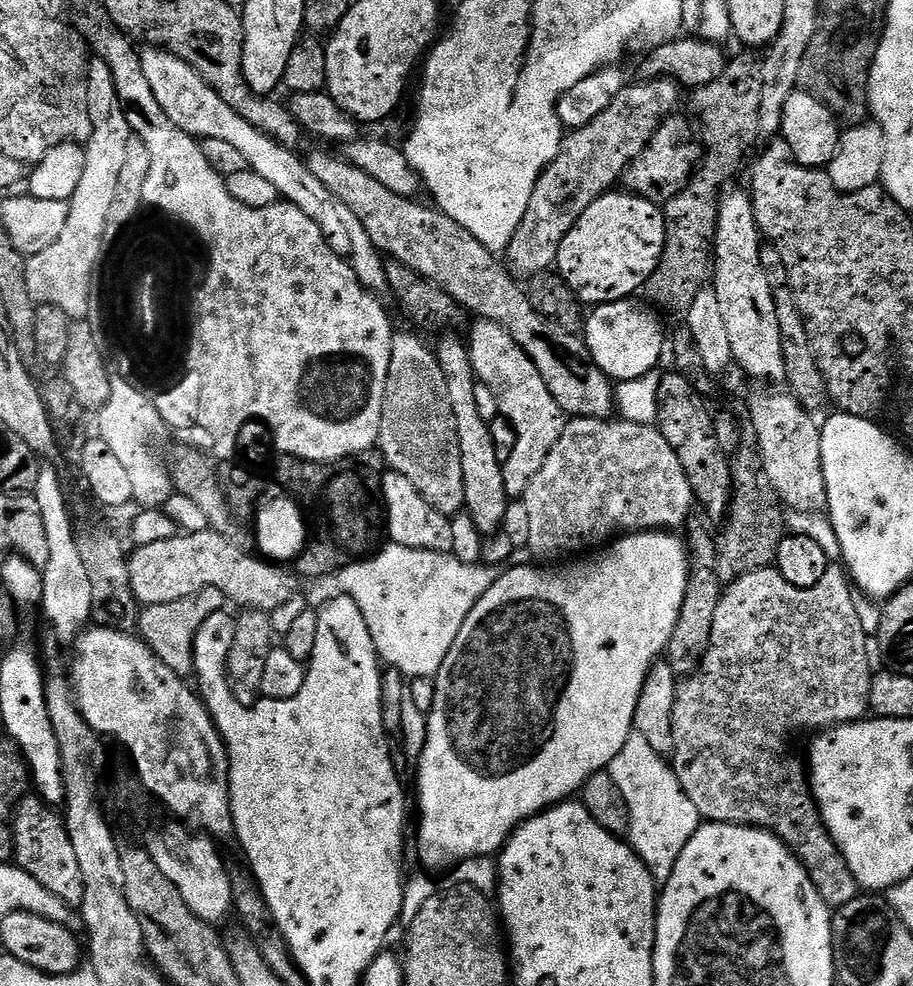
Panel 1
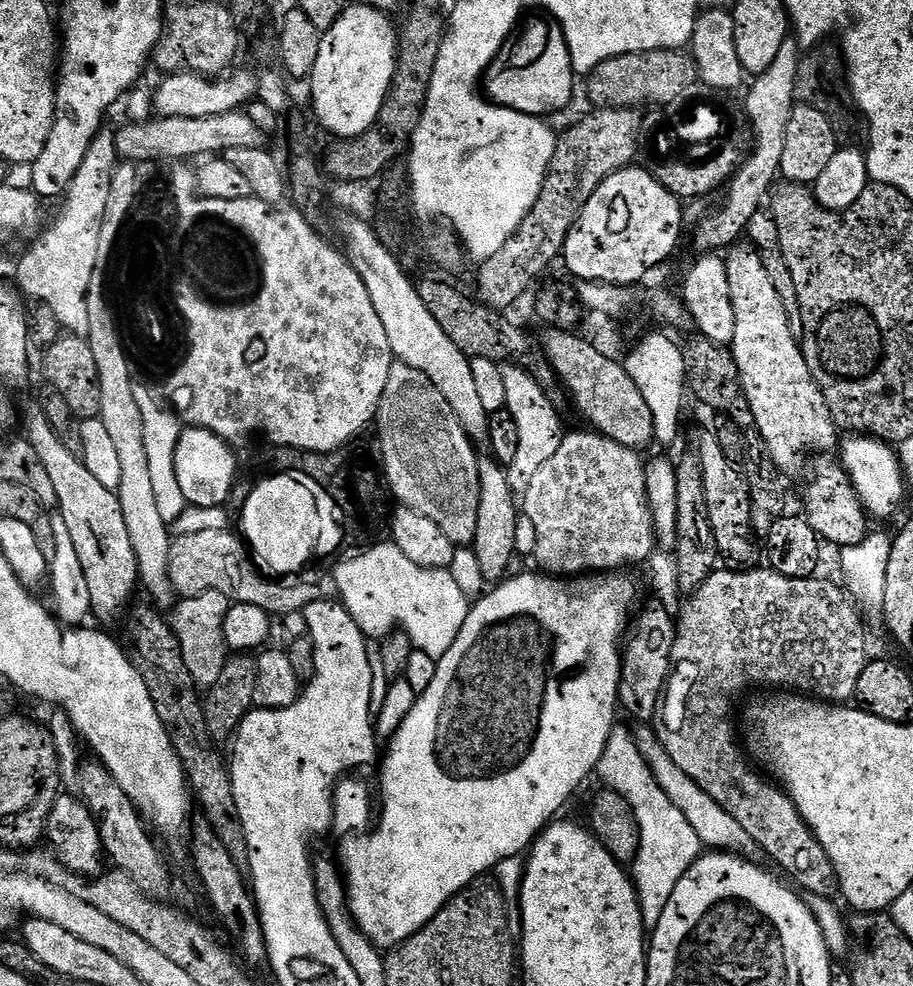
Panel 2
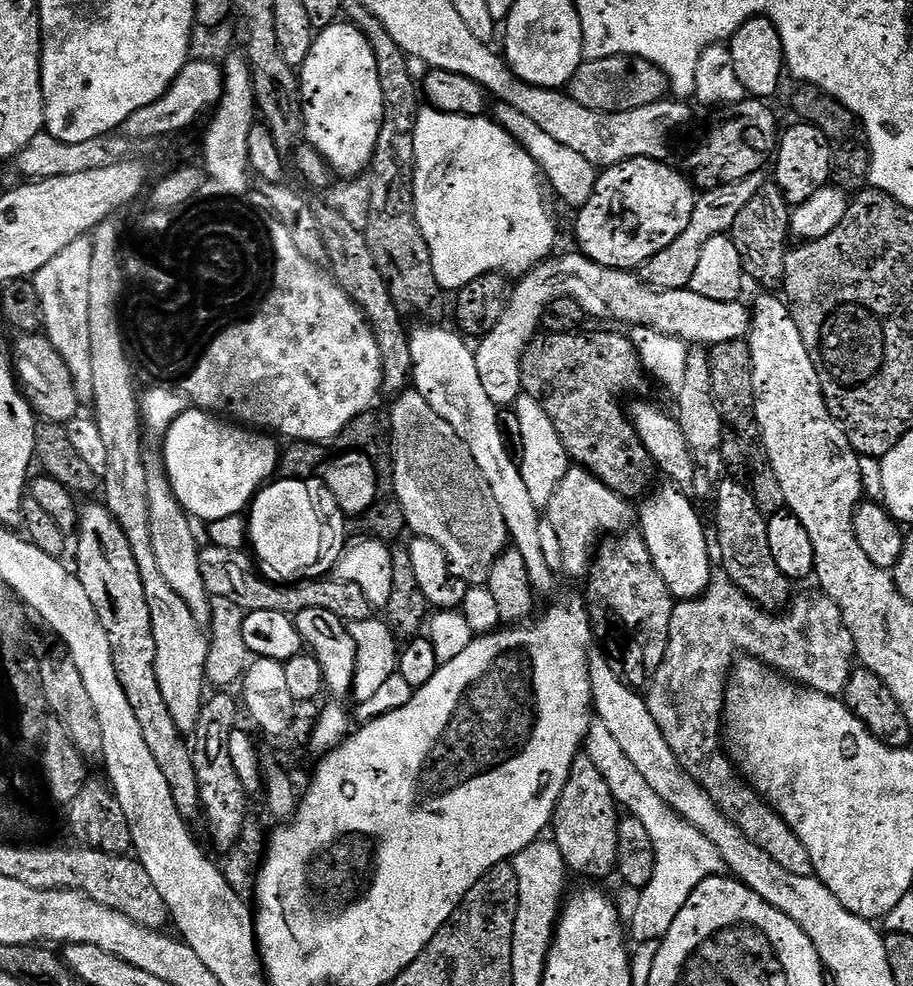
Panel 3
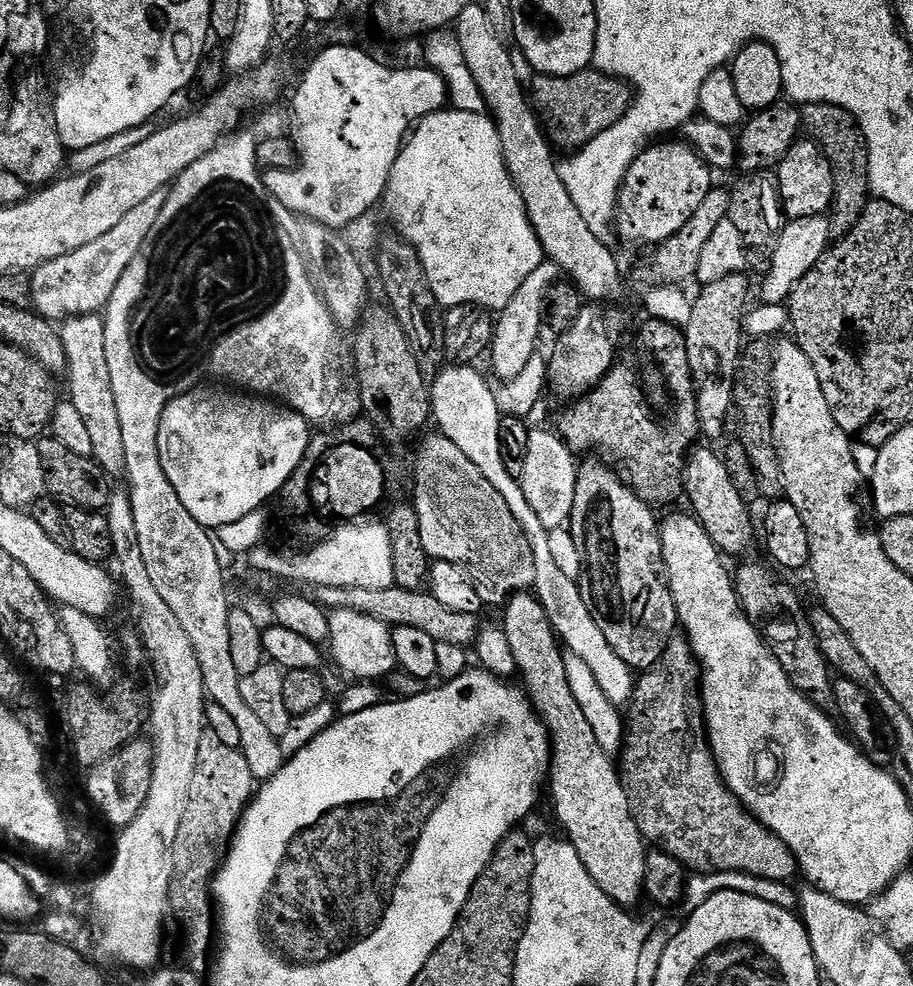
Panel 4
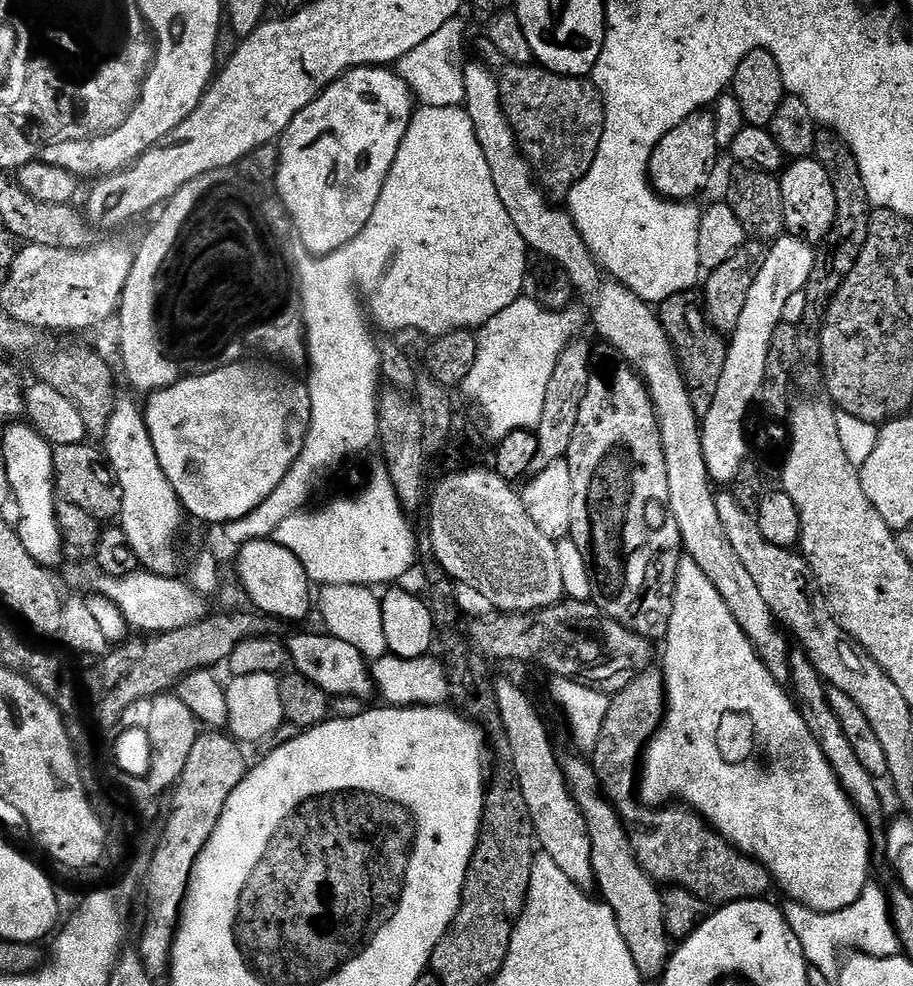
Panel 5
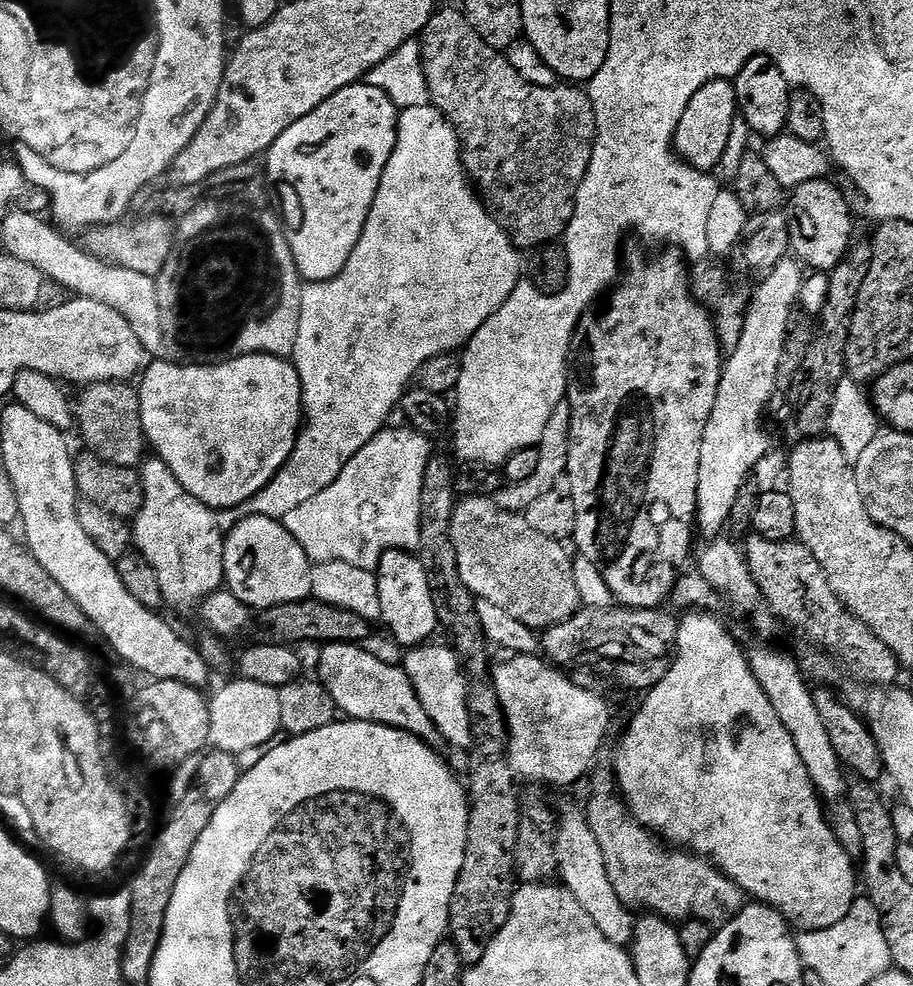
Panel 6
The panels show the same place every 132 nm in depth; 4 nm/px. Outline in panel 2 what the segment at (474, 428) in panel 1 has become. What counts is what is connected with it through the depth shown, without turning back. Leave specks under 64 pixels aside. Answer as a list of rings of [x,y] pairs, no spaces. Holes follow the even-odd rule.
[[[495,459],[480,461],[480,502],[478,504],[478,534],[474,551],[485,581],[495,586],[513,571],[512,559],[517,559],[518,500],[508,481],[508,473]]]

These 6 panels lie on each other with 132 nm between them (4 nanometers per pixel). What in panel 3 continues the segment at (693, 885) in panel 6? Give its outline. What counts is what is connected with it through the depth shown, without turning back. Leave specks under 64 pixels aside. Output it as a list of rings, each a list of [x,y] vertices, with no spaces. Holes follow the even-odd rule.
[[[713,571],[712,582],[702,595],[695,596],[692,600],[673,603],[666,658],[652,675],[652,682],[646,689],[650,714],[654,714],[658,730],[662,730],[662,738],[670,742],[670,750],[674,750],[680,767],[706,789],[710,798],[714,798],[716,805],[742,829],[750,842],[762,846],[762,850],[766,850],[766,854],[770,854],[770,858],[774,858],[774,862],[778,862],[782,870],[790,870],[790,874],[803,876],[813,875],[810,853],[806,846],[802,846],[802,838],[798,838],[798,834],[790,830],[787,822],[769,806],[763,796],[752,789],[752,785],[740,775],[736,765],[732,763],[722,739],[722,717],[724,690],[738,654],[762,660],[789,680],[806,688],[815,688],[827,696],[839,697],[843,693],[846,682],[854,671],[856,643],[850,630],[846,630],[846,622],[836,603],[826,595],[815,595],[797,595],[777,614],[754,603],[741,588],[734,586],[734,582],[724,571]]]

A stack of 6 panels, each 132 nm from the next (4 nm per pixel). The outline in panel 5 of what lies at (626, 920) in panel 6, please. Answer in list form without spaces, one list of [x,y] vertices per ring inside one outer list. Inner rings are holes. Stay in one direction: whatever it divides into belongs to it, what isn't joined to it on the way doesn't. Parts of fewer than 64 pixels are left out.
[[[497,679],[495,686],[504,737],[508,739],[508,756],[512,760],[510,768],[516,774],[518,786],[522,786],[522,798],[526,798],[526,806],[530,810],[536,843],[543,855],[554,858],[570,882],[579,888],[591,889],[595,885],[596,875],[591,858],[590,834],[586,830],[584,815],[568,789],[561,757],[556,757],[556,748],[531,698],[512,680]]]

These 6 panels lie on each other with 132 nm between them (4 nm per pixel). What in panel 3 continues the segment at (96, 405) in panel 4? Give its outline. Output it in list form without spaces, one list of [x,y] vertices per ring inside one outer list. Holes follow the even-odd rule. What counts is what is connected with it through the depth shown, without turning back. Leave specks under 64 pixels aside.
[[[91,239],[70,242],[62,254],[50,258],[42,270],[38,270],[34,283],[42,306],[43,335],[62,354],[62,362],[70,366],[76,392],[81,401],[92,400],[94,394],[94,370],[90,354],[90,262],[94,258]]]

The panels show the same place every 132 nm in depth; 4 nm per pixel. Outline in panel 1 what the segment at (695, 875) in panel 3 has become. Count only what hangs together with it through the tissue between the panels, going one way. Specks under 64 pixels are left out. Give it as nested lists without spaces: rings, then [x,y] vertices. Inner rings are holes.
[[[635,730],[626,738],[626,744],[606,771],[614,778],[614,786],[622,790],[622,798],[626,798],[628,803],[630,822],[627,835],[632,849],[650,870],[657,885],[667,884],[680,855],[686,850],[686,844],[700,828],[702,818],[698,809],[690,798],[686,798],[686,790],[682,790],[671,763],[659,756],[650,747],[650,742],[646,742],[646,738]]]

